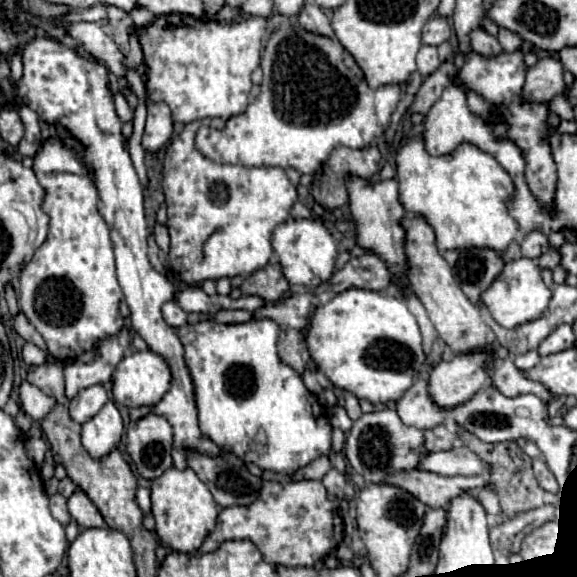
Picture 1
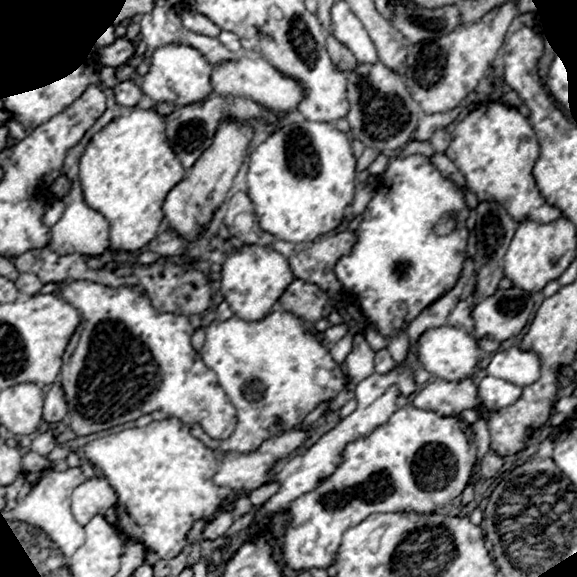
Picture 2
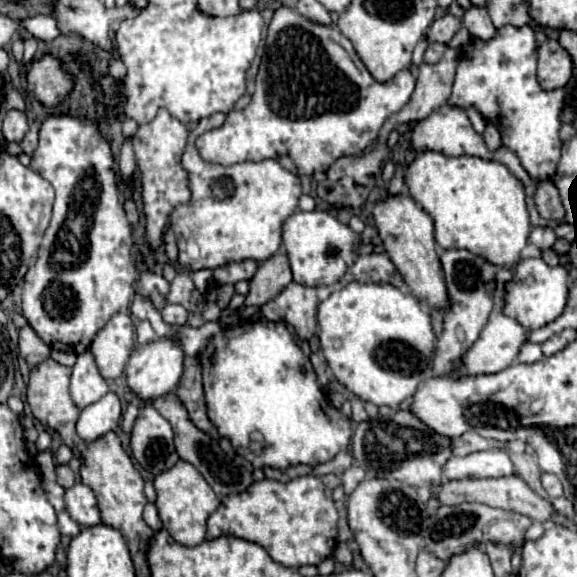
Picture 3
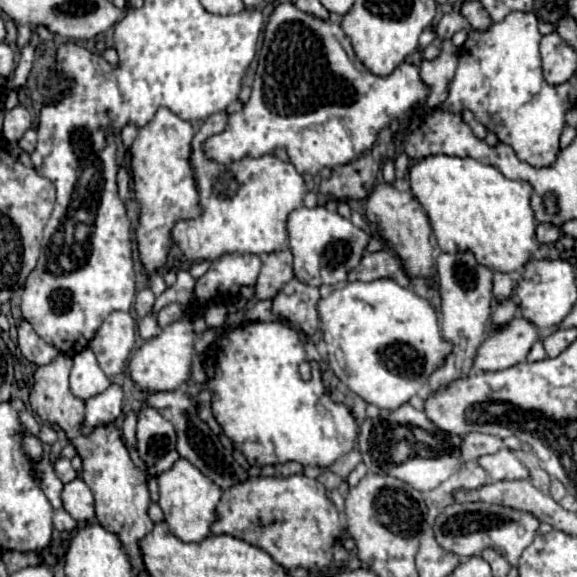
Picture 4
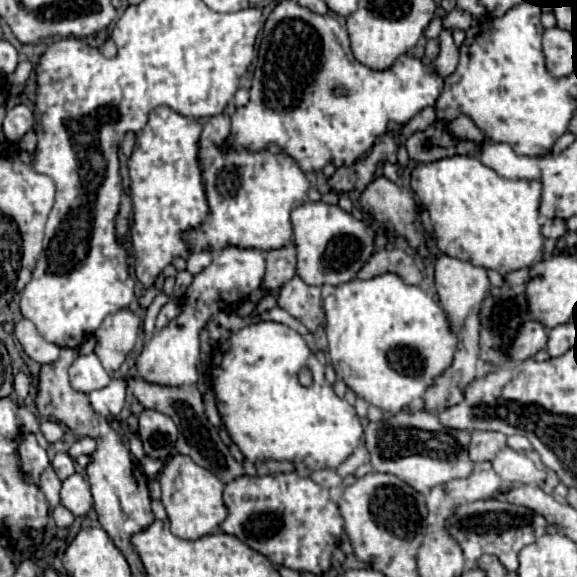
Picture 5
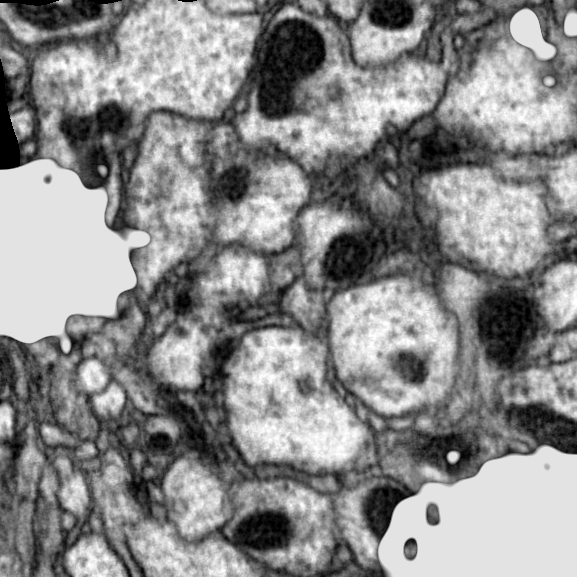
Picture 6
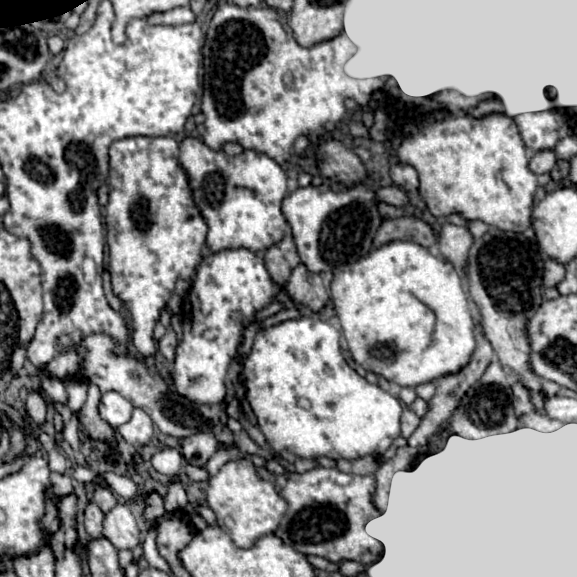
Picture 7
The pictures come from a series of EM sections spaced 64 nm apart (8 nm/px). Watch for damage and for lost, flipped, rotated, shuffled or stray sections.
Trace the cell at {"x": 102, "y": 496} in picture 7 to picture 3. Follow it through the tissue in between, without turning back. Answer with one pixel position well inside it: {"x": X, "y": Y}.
{"x": 66, "y": 479}

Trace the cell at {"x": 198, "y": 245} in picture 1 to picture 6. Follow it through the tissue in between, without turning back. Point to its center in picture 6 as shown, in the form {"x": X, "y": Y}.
{"x": 259, "y": 197}

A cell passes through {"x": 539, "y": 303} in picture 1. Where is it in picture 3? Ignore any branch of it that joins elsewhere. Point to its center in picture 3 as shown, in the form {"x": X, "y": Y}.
{"x": 538, "y": 296}

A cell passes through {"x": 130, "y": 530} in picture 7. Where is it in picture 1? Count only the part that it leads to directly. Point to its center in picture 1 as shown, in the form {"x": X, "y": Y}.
{"x": 80, "y": 507}

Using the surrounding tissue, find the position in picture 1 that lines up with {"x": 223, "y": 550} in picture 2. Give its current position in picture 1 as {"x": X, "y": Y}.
{"x": 100, "y": 79}

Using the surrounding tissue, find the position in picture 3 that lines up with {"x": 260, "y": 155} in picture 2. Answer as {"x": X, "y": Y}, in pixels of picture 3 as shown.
{"x": 415, "y": 321}

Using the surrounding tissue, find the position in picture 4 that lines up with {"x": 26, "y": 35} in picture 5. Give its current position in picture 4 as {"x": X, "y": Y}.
{"x": 26, "y": 35}

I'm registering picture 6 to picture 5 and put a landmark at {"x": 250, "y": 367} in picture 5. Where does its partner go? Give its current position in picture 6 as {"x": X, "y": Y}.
{"x": 250, "y": 372}

